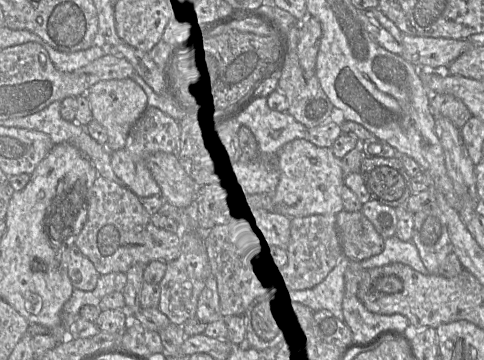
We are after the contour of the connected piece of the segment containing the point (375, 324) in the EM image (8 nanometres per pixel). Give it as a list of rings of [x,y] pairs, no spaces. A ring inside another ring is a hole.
[[[350,260],[344,274],[345,290],[342,311],[345,324],[352,332],[354,341],[362,344],[375,340],[385,332],[409,334],[409,320],[401,314],[381,315],[370,312],[358,298],[358,287],[363,268],[360,261]]]

